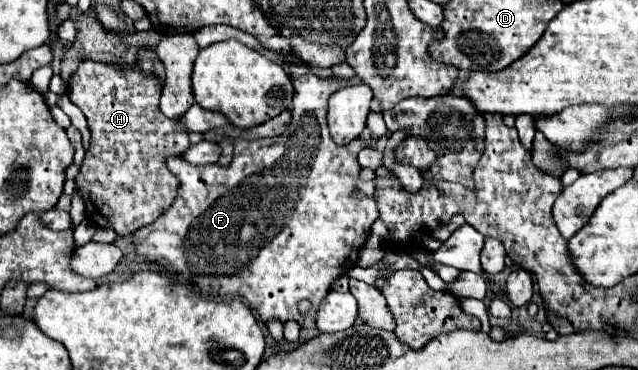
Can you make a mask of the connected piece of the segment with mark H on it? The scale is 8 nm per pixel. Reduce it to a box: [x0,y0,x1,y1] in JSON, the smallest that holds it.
[69,60,189,236]

